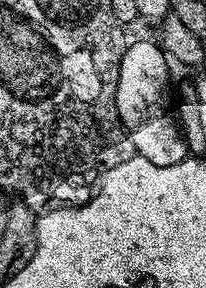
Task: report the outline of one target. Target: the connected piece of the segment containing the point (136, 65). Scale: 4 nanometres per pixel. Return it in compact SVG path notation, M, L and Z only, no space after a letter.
M138 40L127 43L120 62L116 106L122 125L130 135L135 153L156 166L176 166L187 159L186 137L170 113L170 68L168 57L157 43Z

